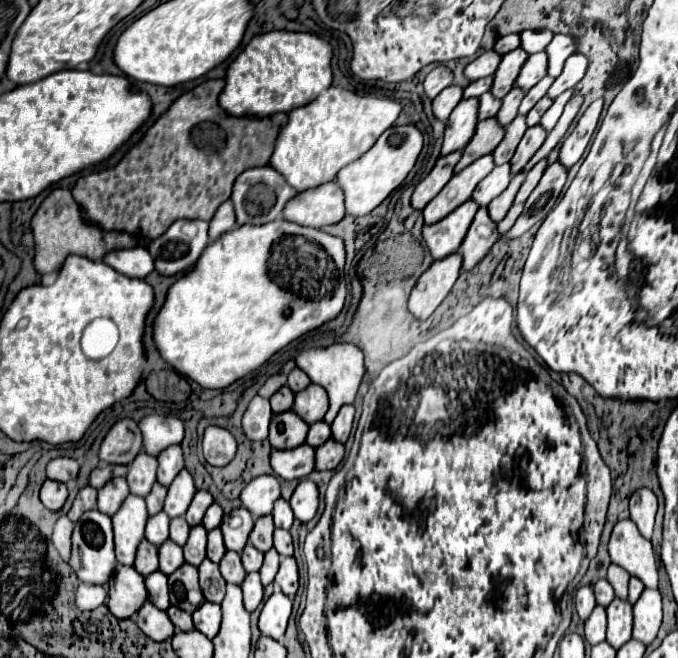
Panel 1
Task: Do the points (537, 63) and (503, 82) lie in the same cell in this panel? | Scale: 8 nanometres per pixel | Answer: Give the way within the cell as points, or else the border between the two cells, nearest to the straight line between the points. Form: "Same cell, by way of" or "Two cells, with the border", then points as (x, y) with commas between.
Two cells, with the border (515, 87), (516, 78), (520, 75), (520, 70), (526, 63), (529, 55)

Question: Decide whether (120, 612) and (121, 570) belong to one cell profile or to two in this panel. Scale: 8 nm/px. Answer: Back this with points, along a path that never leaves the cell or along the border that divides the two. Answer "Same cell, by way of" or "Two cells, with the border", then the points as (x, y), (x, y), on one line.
Same cell, by way of (121, 591)

